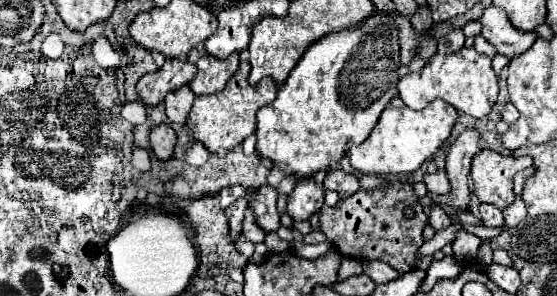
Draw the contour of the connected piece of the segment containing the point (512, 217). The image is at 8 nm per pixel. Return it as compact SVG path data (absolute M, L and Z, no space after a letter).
M517 197L515 203L503 211L503 215L505 215L505 227L507 227L507 229L517 227L517 225L527 217L527 207L525 203L523 203L523 199Z

